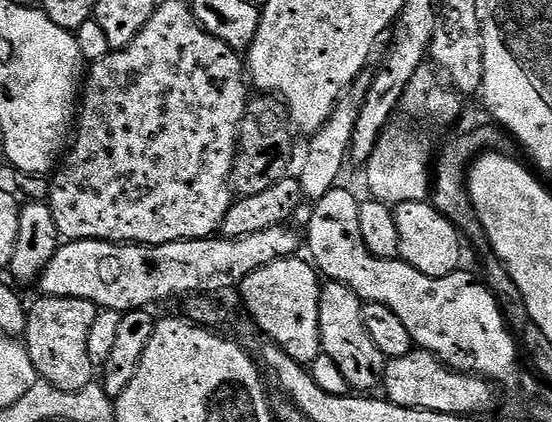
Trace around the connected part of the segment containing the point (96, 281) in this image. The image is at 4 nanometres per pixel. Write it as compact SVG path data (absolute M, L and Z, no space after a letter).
M291 225L282 227L273 227L271 229L261 229L261 233L249 233L245 237L237 237L236 239L228 239L226 237L212 237L209 239L186 239L185 241L173 241L165 245L149 245L147 243L109 243L106 239L72 239L64 242L58 249L57 253L53 253L53 261L49 261L49 265L45 265L45 269L40 273L37 280L37 287L43 295L52 295L53 297L77 297L78 299L87 299L100 309L109 311L138 311L140 309L150 308L150 303L159 303L162 299L175 299L178 295L182 297L195 297L200 293L211 293L207 291L227 291L238 288L243 282L244 277L249 273L253 273L257 269L261 269L265 265L269 265L278 259L289 259L296 254L295 251L301 247L301 235L291 228Z

